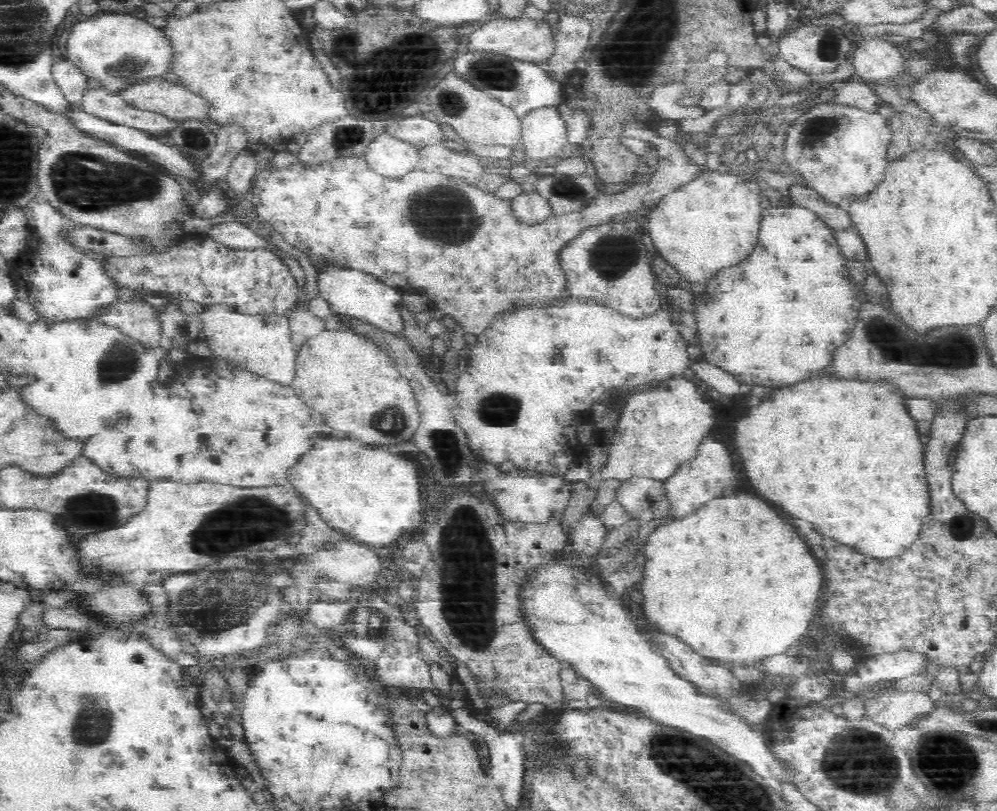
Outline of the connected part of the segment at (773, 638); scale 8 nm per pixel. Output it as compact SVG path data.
M738 492L738 494L714 498L706 506L698 508L692 516L686 516L686 518L676 520L676 522L670 522L670 520L658 522L655 527L645 528L643 538L645 545L642 546L642 552L639 556L644 556L645 578L636 595L638 612L643 613L643 616L649 618L649 620L653 620L660 630L682 638L684 642L687 642L702 656L711 658L721 664L729 665L735 662L745 666L753 666L754 662L762 658L785 653L797 641L802 640L804 636L809 634L817 624L820 608L822 608L820 606L820 596L822 596L822 586L824 586L824 574L822 574L818 558L814 558L810 554L808 544L800 538L800 534L796 532L796 526L788 518L782 518L768 502L764 502L762 498L758 498L750 492Z

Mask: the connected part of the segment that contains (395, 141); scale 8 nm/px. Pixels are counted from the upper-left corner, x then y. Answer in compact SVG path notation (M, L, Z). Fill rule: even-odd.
M380 129L366 149L370 168L388 178L400 178L419 168L419 149Z

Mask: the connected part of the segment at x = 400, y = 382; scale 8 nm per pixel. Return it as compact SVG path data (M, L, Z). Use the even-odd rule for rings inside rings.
M342 329L320 332L298 350L296 367L296 377L291 387L302 402L324 414L328 426L336 430L336 436L356 438L376 446L394 446L413 439L419 420L412 382L401 374L395 360L369 340Z

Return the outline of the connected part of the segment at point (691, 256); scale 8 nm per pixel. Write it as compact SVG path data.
M715 168L704 169L694 180L663 196L653 210L641 217L643 233L651 250L659 251L672 266L676 266L682 280L690 282L706 283L708 278L714 276L716 270L744 262L746 254L750 254L750 250L754 248L762 214L762 208L758 206L758 198L753 193L752 185L744 176Z

